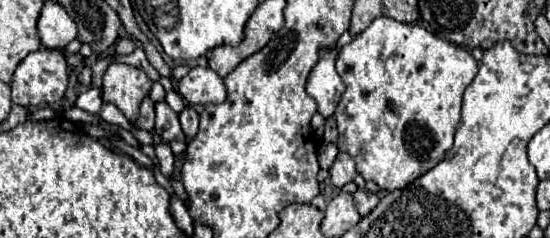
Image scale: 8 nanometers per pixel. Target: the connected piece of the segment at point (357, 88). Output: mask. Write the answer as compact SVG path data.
M379 16L339 52L337 72L347 86L333 114L339 128L337 148L355 160L357 172L365 180L373 180L383 190L399 190L435 168L451 150L463 92L477 74L477 62L461 46L441 40L417 24Z

